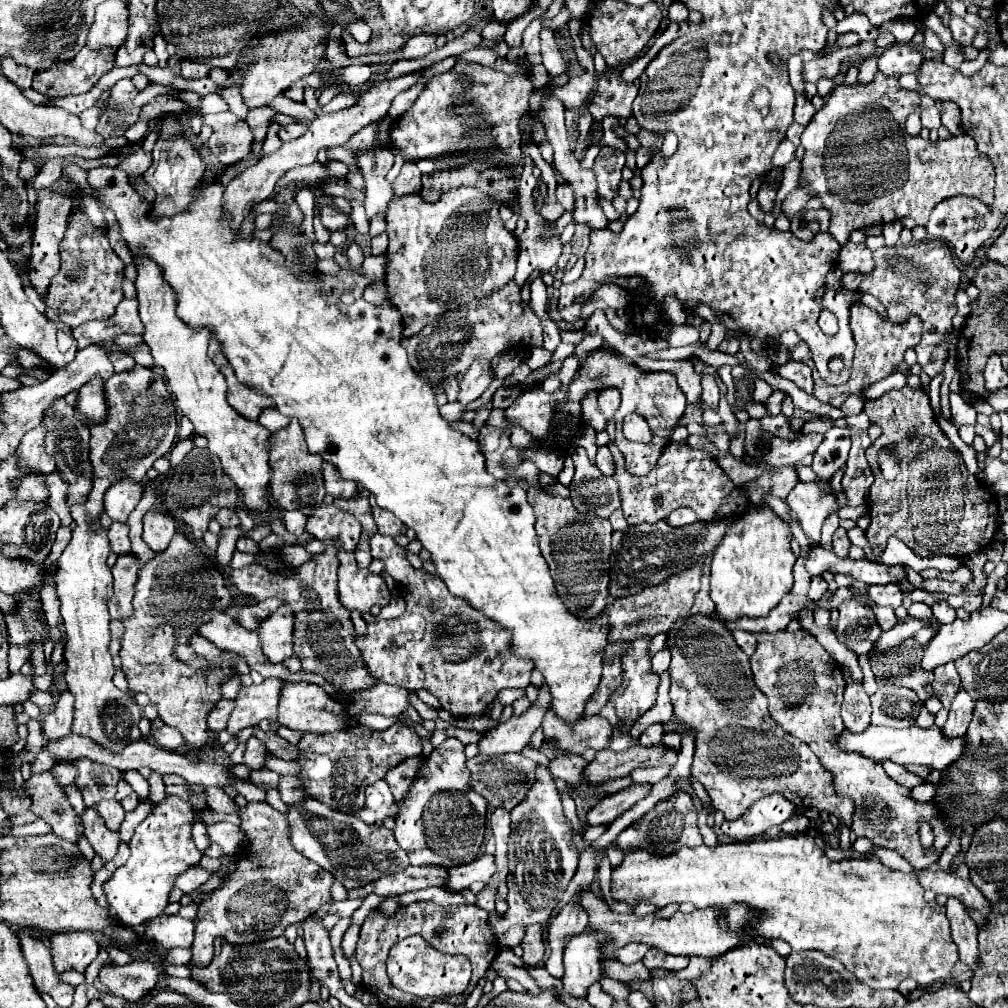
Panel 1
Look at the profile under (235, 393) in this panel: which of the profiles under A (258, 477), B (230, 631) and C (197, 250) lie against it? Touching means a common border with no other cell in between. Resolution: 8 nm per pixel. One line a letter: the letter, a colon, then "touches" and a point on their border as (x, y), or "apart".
A: touches (229, 402)
B: apart
C: touches (248, 387)

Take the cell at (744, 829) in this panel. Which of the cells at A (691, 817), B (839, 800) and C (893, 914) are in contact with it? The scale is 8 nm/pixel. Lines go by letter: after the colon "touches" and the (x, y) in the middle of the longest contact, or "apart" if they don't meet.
A: apart
B: touches (765, 796)
C: touches (745, 840)

